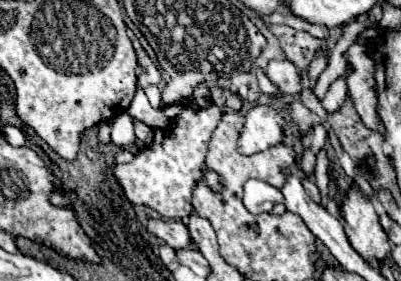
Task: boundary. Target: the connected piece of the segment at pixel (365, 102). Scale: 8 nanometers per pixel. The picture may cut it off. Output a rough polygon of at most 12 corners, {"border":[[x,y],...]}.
{"border":[[365,45],[345,53],[349,97],[361,121],[381,131],[373,59]]}

